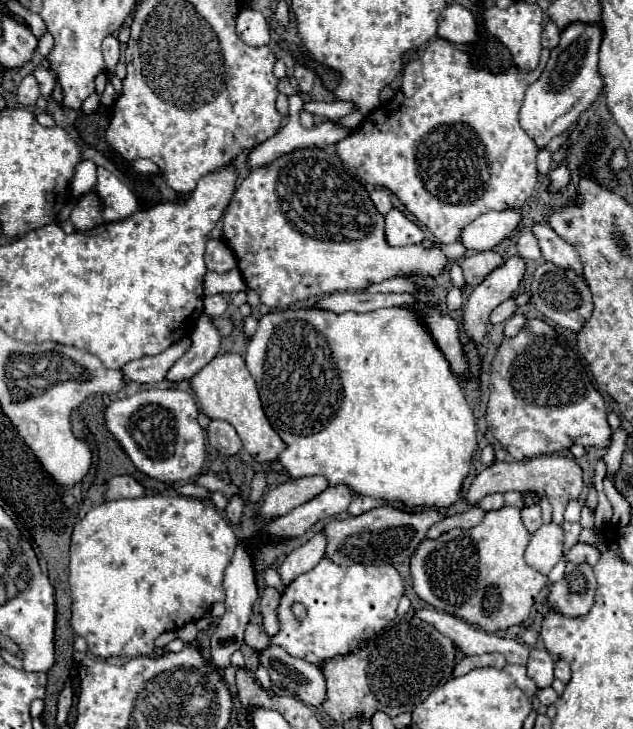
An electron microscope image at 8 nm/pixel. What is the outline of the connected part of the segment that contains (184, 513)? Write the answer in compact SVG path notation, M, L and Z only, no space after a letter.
M162 494L145 495L139 499L117 499L117 501L105 501L97 507L93 507L79 523L75 523L73 527L73 535L71 535L71 545L69 545L69 585L71 585L71 627L73 633L83 637L87 641L89 651L99 657L99 659L107 659L107 657L141 657L141 655L149 655L153 653L155 645L153 641L165 633L165 631L177 631L187 623L193 623L197 619L201 619L205 613L209 613L211 605L217 601L225 599L225 589L223 589L223 575L227 565L233 559L233 551L237 547L237 537L231 529L231 525L219 515L219 511L201 501L201 499L193 499L193 497L185 497L181 495L167 496Z

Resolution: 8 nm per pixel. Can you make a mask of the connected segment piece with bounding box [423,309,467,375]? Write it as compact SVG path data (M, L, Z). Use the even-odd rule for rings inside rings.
M423 309L423 317L435 343L451 363L451 369L457 375L463 375L467 371L467 363L459 341L459 325L449 315L441 315L439 309Z

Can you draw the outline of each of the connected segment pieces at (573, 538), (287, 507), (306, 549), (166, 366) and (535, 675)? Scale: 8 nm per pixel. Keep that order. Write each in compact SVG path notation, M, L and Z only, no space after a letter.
M567 521L561 527L563 527L563 537L565 537L563 539L563 551L567 555L567 551L579 541L579 533L581 533L583 527L579 523L567 523Z
M309 475L301 479L291 479L281 483L269 491L265 503L261 507L263 517L281 517L287 515L291 509L311 501L319 493L329 487L329 481L323 475Z
M319 531L319 533L315 533L315 537L309 539L305 545L293 549L293 551L285 557L285 561L277 567L283 585L289 585L295 577L299 577L301 573L305 573L305 571L309 571L309 569L313 569L313 567L317 565L319 559L323 557L325 543L327 543L327 539L325 539L323 531Z
M185 337L177 343L173 343L173 347L165 349L159 355L153 357L141 357L135 359L131 363L127 363L123 367L125 379L127 381L137 381L137 383L159 383L165 379L167 371L173 367L173 363L191 347L191 339Z
M533 647L531 655L529 655L529 663L527 663L527 675L535 681L535 685L539 689L551 687L551 683L553 683L553 665L555 665L555 659L553 659L553 655L549 655L547 649Z

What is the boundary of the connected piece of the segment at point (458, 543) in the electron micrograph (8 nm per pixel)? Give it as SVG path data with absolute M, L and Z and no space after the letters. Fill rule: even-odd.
M505 505L499 511L489 511L485 519L473 529L451 529L439 539L423 539L417 551L413 553L409 565L413 589L419 595L419 599L425 601L427 605L451 613L455 617L461 617L463 621L477 625L483 631L493 633L499 629L521 625L527 621L537 595L547 585L547 577L531 569L523 559L529 537L531 535L521 521L519 509Z

